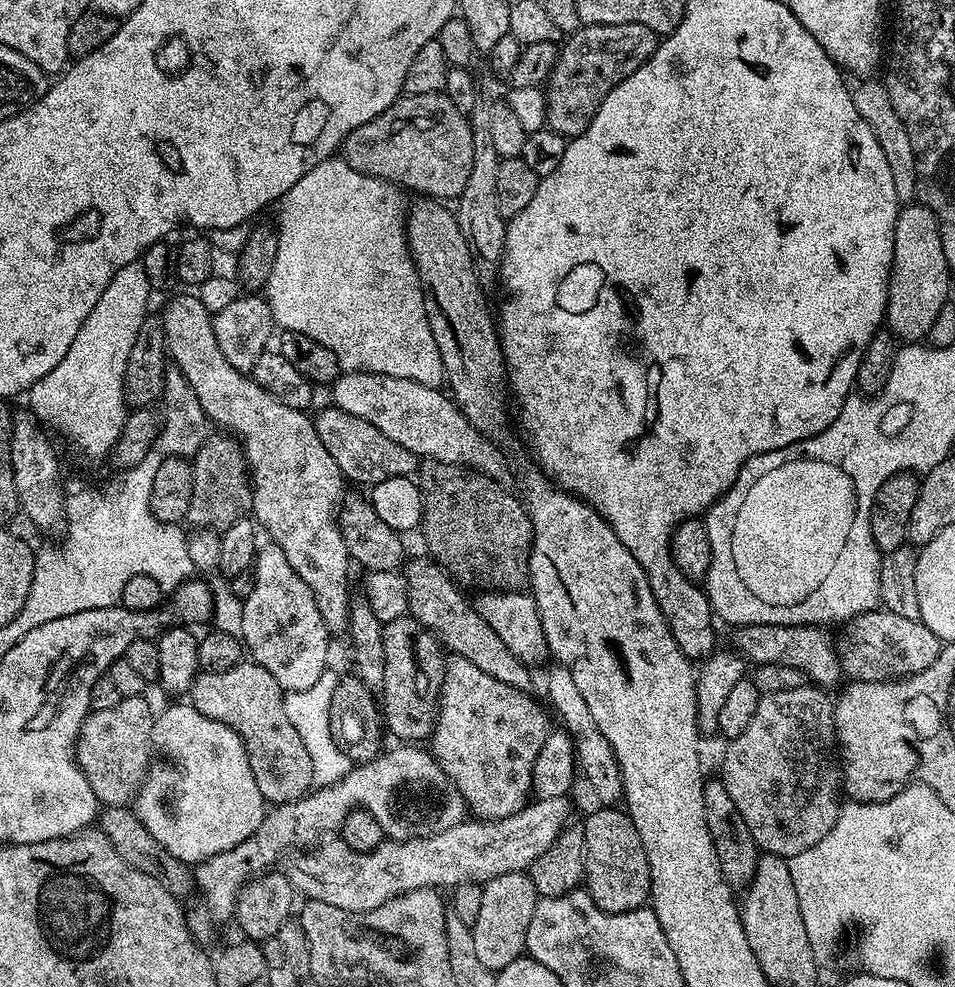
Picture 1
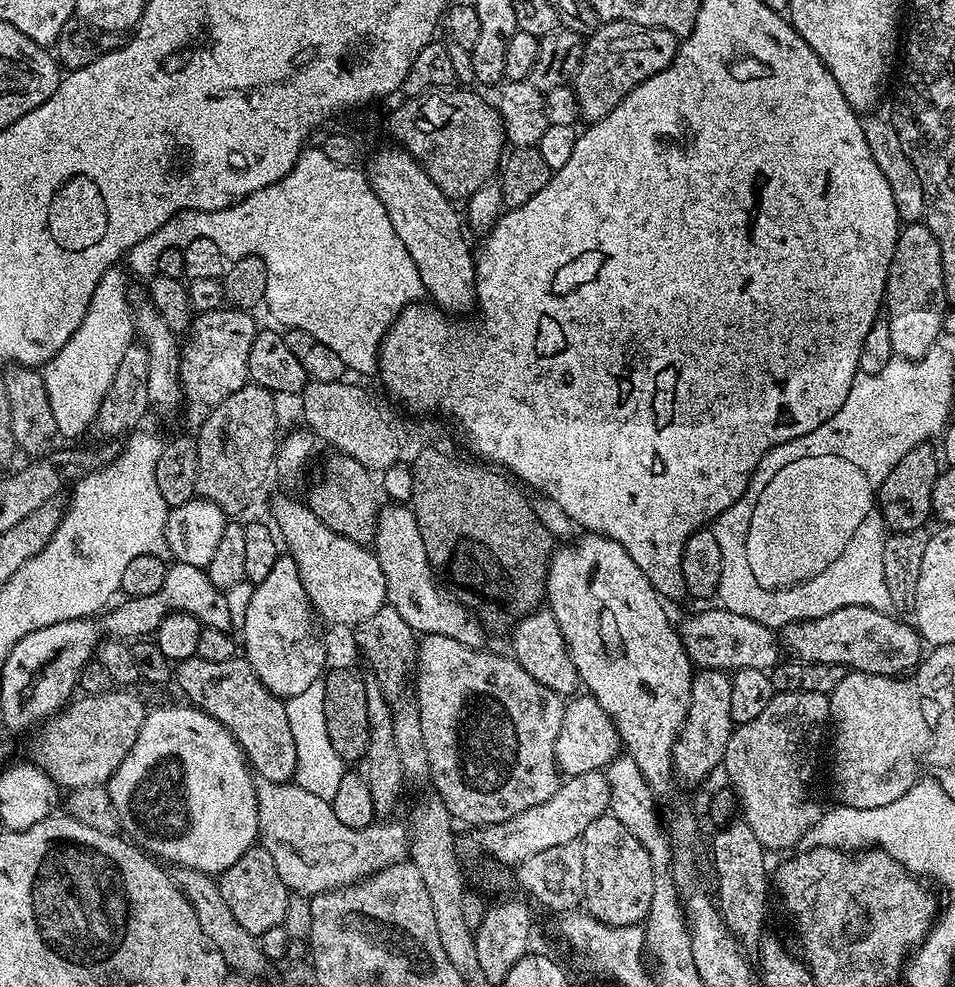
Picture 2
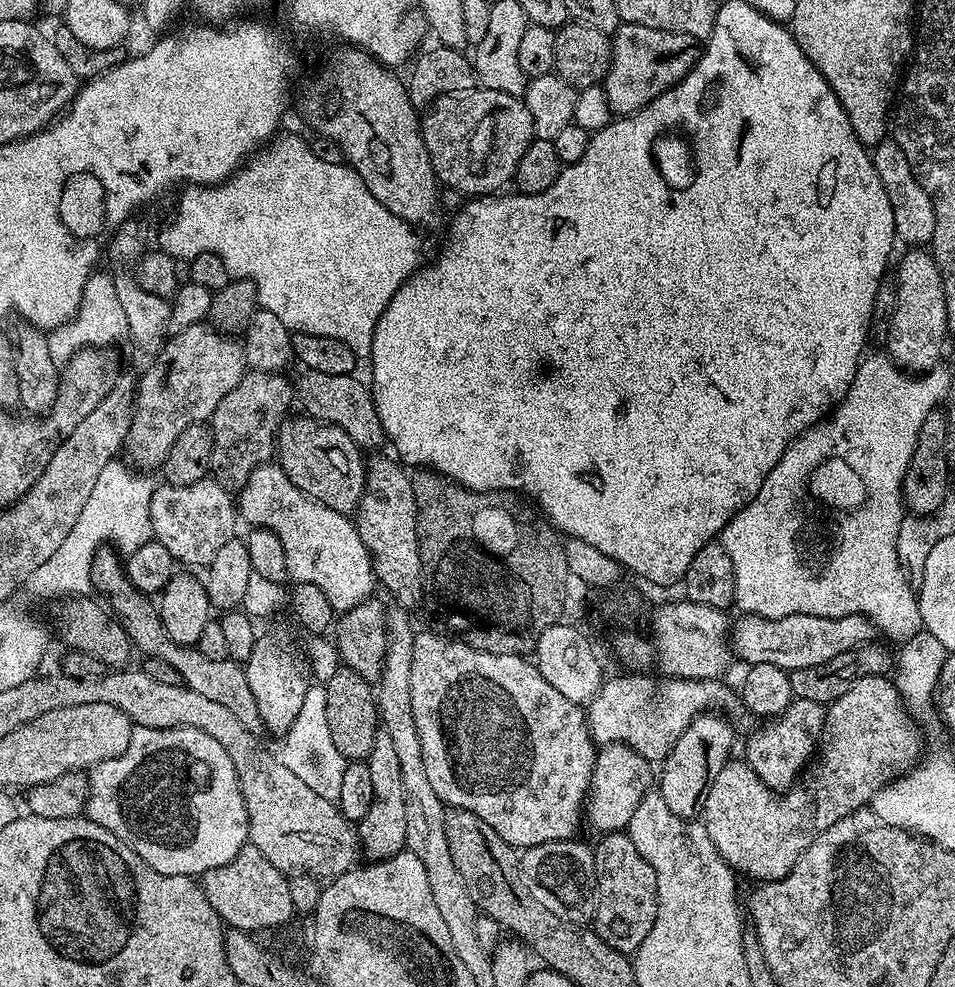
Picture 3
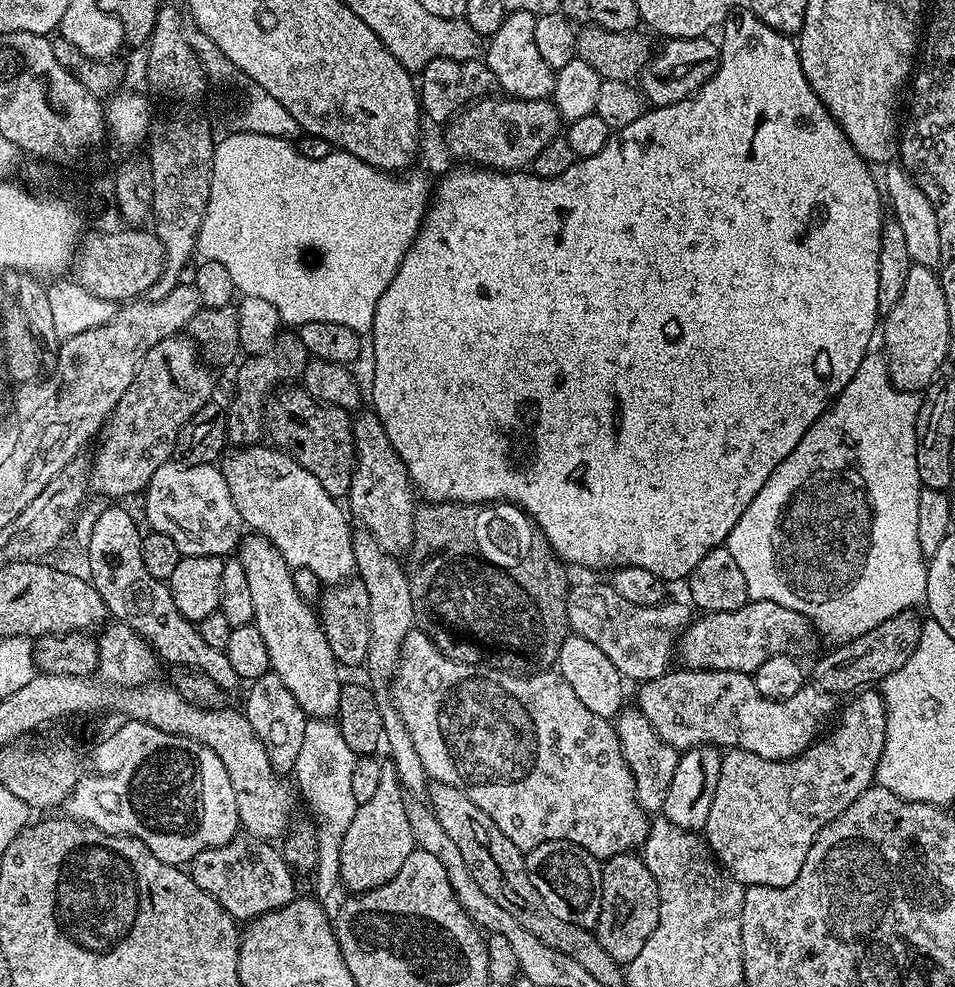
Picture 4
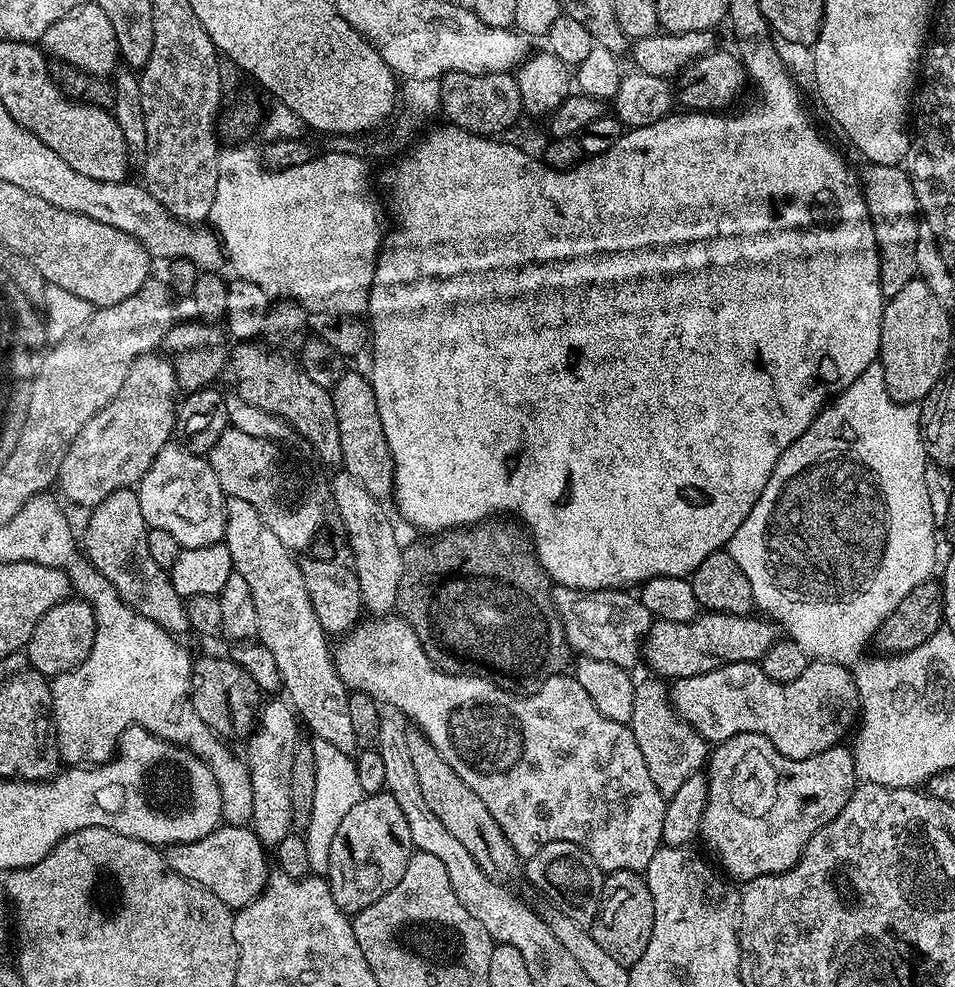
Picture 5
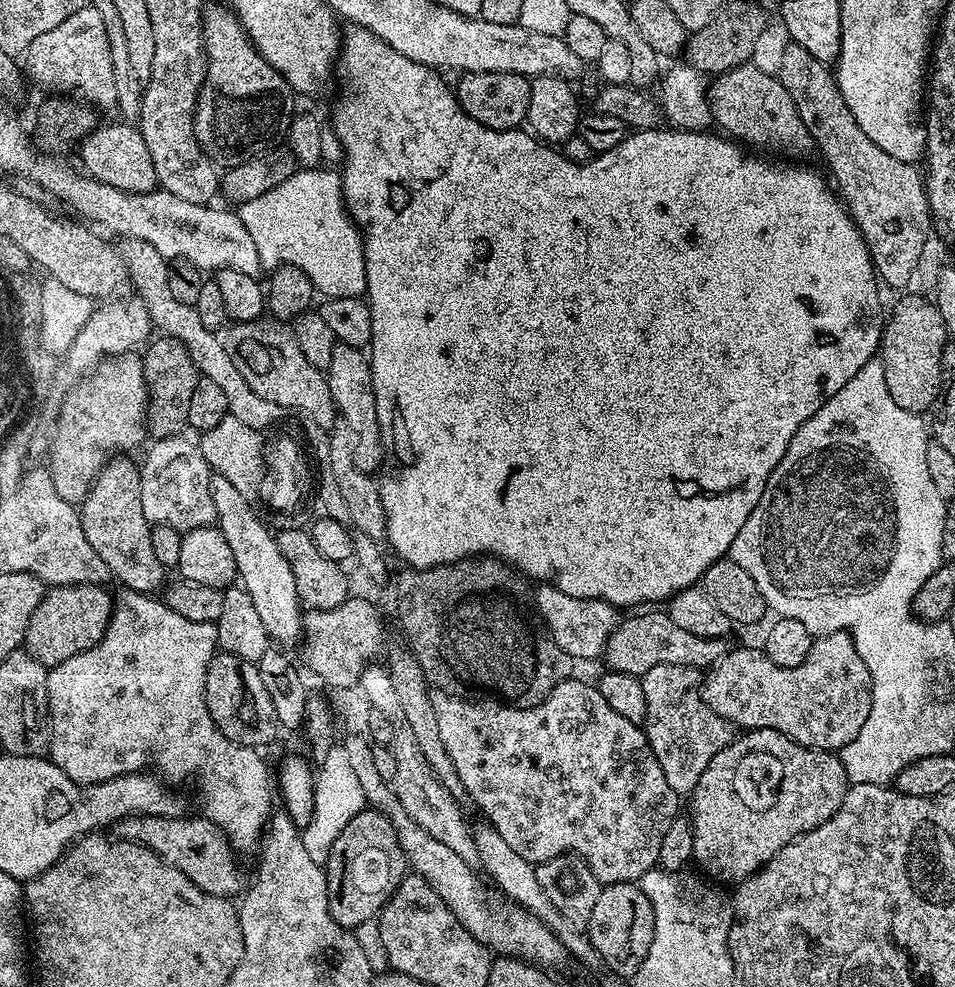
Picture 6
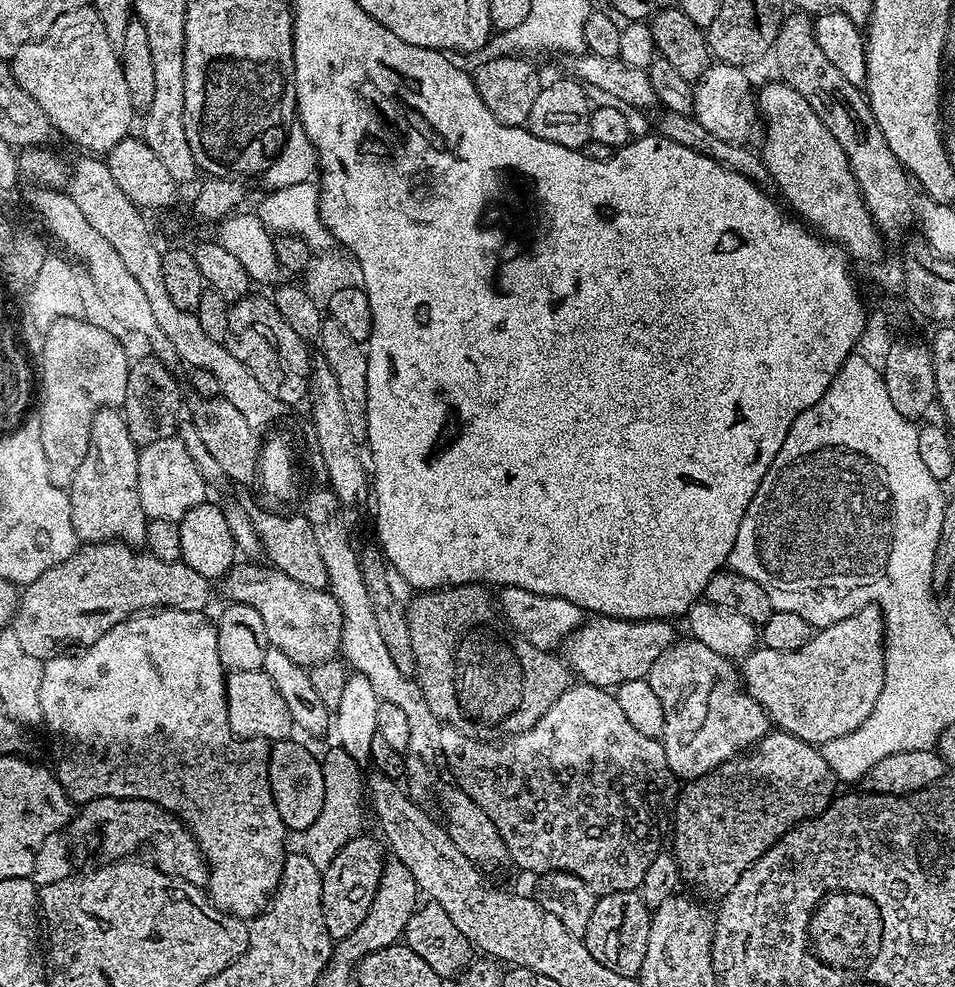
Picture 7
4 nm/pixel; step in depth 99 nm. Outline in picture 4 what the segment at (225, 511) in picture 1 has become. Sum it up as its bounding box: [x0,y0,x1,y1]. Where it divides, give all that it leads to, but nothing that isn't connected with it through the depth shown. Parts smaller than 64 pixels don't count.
[226,330,309,446]

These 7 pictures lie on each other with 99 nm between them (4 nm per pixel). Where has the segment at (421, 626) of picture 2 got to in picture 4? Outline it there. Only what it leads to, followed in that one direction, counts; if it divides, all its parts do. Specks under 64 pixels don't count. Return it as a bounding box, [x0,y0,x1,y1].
[346,411,418,558]

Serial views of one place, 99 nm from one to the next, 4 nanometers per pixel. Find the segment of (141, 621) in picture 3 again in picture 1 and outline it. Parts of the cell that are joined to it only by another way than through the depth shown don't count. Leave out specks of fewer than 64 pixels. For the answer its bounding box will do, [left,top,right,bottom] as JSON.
[190,662,313,798]

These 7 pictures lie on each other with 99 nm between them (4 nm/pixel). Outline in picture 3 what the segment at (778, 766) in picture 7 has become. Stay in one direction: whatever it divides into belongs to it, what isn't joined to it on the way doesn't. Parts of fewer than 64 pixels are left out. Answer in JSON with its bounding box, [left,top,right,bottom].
[702,675,922,882]

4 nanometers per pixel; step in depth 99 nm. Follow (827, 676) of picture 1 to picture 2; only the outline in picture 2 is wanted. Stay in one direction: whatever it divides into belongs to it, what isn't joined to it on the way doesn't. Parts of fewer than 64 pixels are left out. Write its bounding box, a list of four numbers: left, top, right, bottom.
[678,606,782,674]

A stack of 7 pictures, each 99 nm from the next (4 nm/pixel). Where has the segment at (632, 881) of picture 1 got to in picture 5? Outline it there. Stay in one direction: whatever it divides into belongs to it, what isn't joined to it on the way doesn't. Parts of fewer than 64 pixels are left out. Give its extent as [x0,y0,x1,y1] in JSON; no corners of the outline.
[590,872,654,966]

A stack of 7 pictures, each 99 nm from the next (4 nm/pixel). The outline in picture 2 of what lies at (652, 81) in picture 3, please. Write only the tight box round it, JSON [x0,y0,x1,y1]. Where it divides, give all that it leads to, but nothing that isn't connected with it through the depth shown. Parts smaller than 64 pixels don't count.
[574,20,678,122]

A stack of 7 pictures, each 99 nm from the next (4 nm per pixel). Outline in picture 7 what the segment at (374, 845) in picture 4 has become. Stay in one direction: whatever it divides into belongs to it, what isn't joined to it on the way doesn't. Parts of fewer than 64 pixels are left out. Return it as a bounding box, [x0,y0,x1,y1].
[322,834,385,942]

